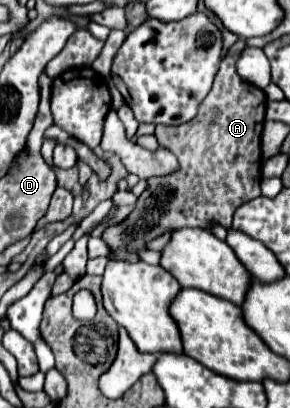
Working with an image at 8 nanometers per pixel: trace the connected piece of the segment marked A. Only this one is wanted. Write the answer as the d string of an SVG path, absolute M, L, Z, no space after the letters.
M238 39L228 49L214 85L198 105L194 119L180 125L156 125L158 143L176 153L178 169L164 177L148 179L148 187L138 197L132 213L122 223L112 223L104 229L102 239L110 249L110 261L138 263L138 251L146 249L148 241L168 229L200 227L202 215L208 215L210 221L218 221L222 227L230 227L234 211L260 195L260 125L264 129L266 95L236 71L236 61L244 49L244 39Z

